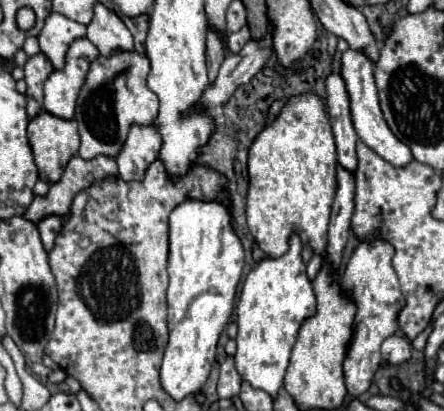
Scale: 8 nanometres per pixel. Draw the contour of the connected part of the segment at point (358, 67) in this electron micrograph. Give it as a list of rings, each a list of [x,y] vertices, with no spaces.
[[[347,49],[345,53],[341,53],[341,77],[345,81],[345,89],[351,101],[351,117],[353,117],[353,125],[355,131],[359,135],[359,139],[371,147],[377,155],[381,155],[385,161],[389,161],[393,167],[403,167],[407,165],[413,155],[409,151],[407,145],[403,145],[387,127],[383,113],[379,109],[379,99],[377,99],[377,87],[375,87],[375,79],[373,79],[373,63],[359,51],[351,51]]]

